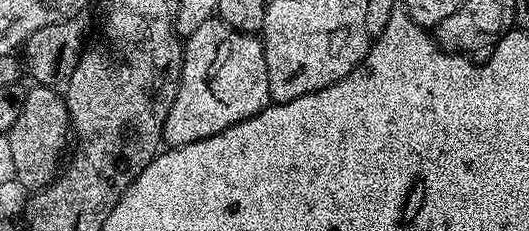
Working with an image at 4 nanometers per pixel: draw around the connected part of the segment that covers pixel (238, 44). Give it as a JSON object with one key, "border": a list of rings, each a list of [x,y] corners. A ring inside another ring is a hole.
{"border":[[[215,17],[204,21],[204,25],[200,25],[200,29],[196,29],[196,33],[185,40],[182,48],[182,76],[178,82],[178,92],[164,121],[162,138],[170,147],[204,141],[204,137],[212,137],[240,121],[259,115],[271,103],[268,61],[264,57],[261,38],[254,33],[232,29],[222,19]]]}

